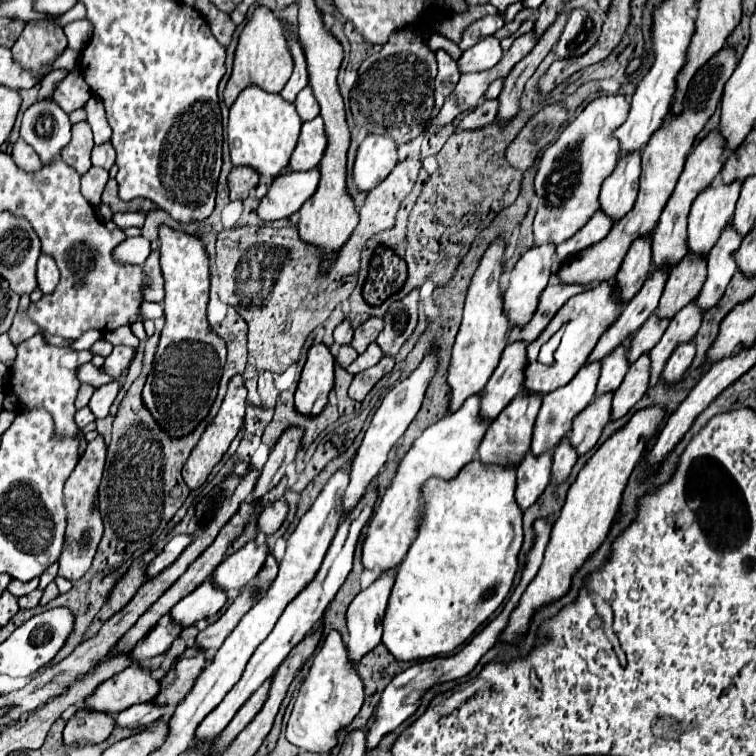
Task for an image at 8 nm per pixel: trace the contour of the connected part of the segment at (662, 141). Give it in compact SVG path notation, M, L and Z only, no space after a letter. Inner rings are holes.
M725 44L695 76L693 80L689 82L689 88L687 88L687 94L683 98L683 112L679 114L673 114L673 112L667 112L661 128L649 138L647 146L643 148L643 172L641 172L641 188L639 188L639 196L637 196L637 202L633 206L633 210L629 214L625 214L621 220L617 220L611 228L611 232L601 240L597 242L595 246L587 246L579 256L575 256L573 260L569 260L567 264L561 266L561 270L553 276L553 282L555 284L549 284L541 296L539 296L539 306L537 310L533 312L531 320L525 324L525 326L513 326L509 330L509 336L507 338L513 338L515 340L523 340L525 336L525 342L533 342L541 332L543 328L551 322L551 318L557 314L557 310L575 294L583 292L587 284L599 284L603 280L611 280L615 278L621 262L623 262L623 256L627 254L631 242L637 238L637 236L647 236L653 232L657 220L659 220L659 214L665 206L665 202L669 200L675 184L677 184L677 178L679 174L683 172L683 162L689 154L689 150L693 148L695 144L695 138L697 134L703 130L705 122L713 116L715 108L719 106L721 102L721 96L723 96L723 88L725 84L729 82L733 70L737 68L737 48L731 46L731 44Z

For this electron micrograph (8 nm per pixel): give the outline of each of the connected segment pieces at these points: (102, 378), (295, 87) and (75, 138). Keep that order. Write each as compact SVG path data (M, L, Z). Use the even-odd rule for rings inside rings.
M91 362L83 364L83 366L77 370L77 376L80 382L93 384L95 388L99 388L99 386L103 386L103 384L107 384L107 382L111 382L111 380L113 380L113 378L109 378L105 372L101 374L101 370L99 370L99 368L95 368Z
M283 24L283 28L285 28L285 34L287 34L287 38L289 38L291 54L293 54L293 60L295 60L295 68L293 68L293 74L291 74L289 82L287 82L287 84L285 84L285 88L281 90L281 96L283 96L285 100L293 102L293 100L295 100L295 96L297 96L297 92L299 92L301 88L305 88L305 86L307 86L307 68L305 68L303 48L301 48L301 46L299 46L299 42L297 42L297 34L295 34L293 30L289 30L289 28L287 28L287 24Z
M87 122L73 124L71 142L61 150L61 160L73 166L79 174L85 174L91 168L91 150L93 150L93 132Z

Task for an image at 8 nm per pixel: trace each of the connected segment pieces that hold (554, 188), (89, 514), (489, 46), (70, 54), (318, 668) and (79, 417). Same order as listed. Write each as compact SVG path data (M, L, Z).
M623 94L591 100L573 122L563 126L559 138L543 150L535 176L535 192L539 196L539 210L533 222L535 244L559 244L571 238L599 208L601 184L619 158L619 140L613 132L625 122L629 106Z
M97 436L93 442L87 444L85 454L81 456L69 482L65 484L63 502L65 502L65 510L67 510L67 532L65 532L65 544L63 544L63 550L59 556L59 576L67 578L71 582L79 580L89 570L95 550L99 546L99 540L103 536L103 520L101 520L95 500L97 500L103 470L105 470L105 456L107 456L105 440L103 440L103 436Z
M495 36L481 38L475 46L465 50L457 60L459 72L481 72L495 66L503 56L499 40Z
M67 48L61 58L57 58L57 62L53 62L53 68L65 68L65 70L77 70L77 62L79 62L79 52Z
M329 632L323 646L317 650L309 676L301 684L291 718L287 722L287 740L301 750L329 752L337 744L337 732L347 728L359 714L365 700L365 684L349 658L347 644L339 632Z
M88 406L77 410L77 412L75 413L75 422L80 429L83 429L89 423L95 421L95 419L96 418L94 414L91 412Z

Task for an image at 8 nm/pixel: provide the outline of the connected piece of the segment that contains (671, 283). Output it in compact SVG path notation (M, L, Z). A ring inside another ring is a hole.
M687 252L685 258L671 268L671 274L667 278L667 284L657 308L657 314L661 318L673 318L673 314L681 310L681 306L697 298L707 276L705 262L707 262L705 256Z

